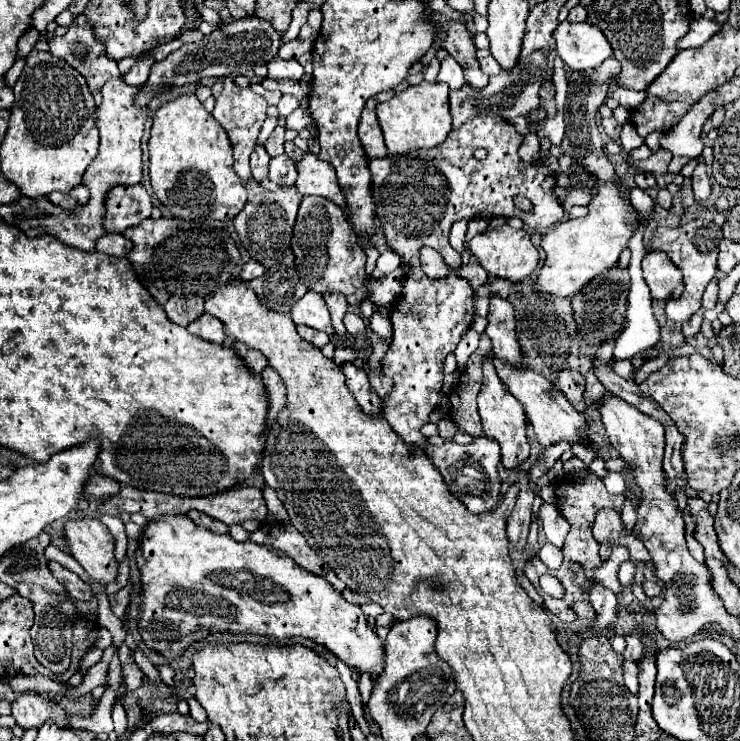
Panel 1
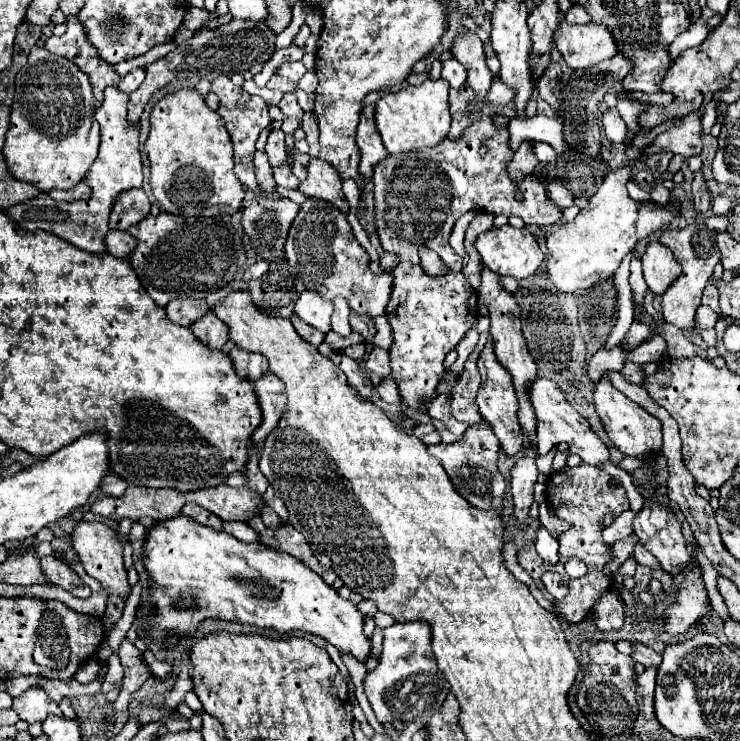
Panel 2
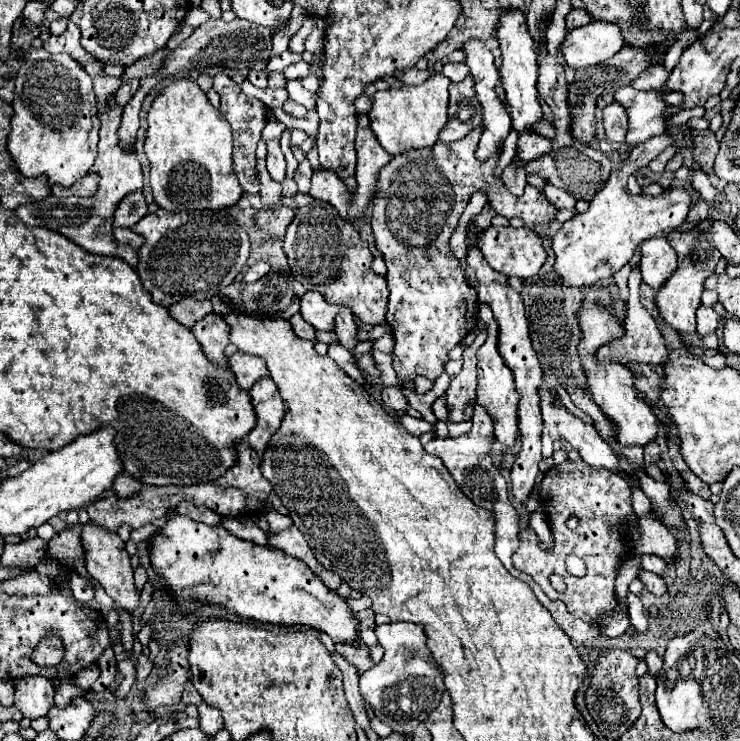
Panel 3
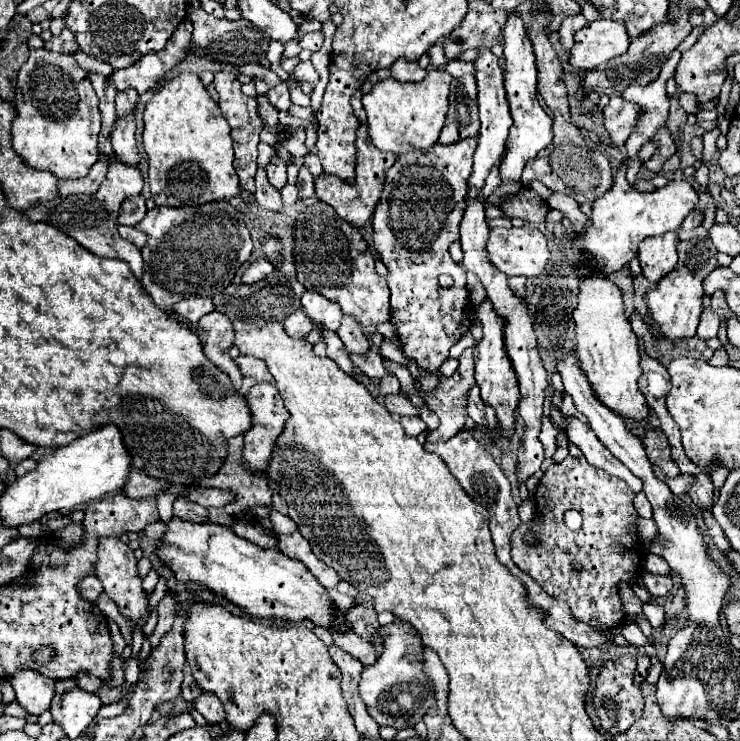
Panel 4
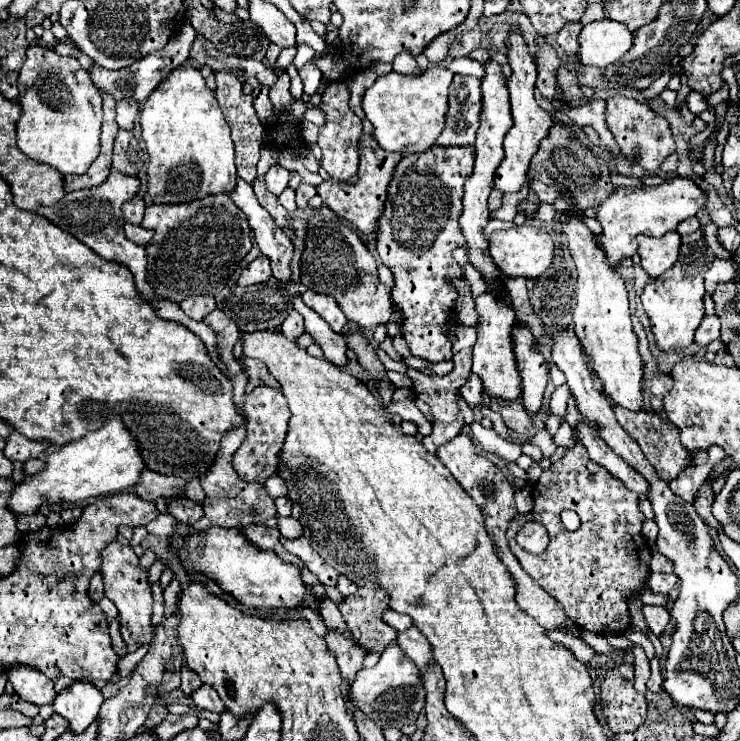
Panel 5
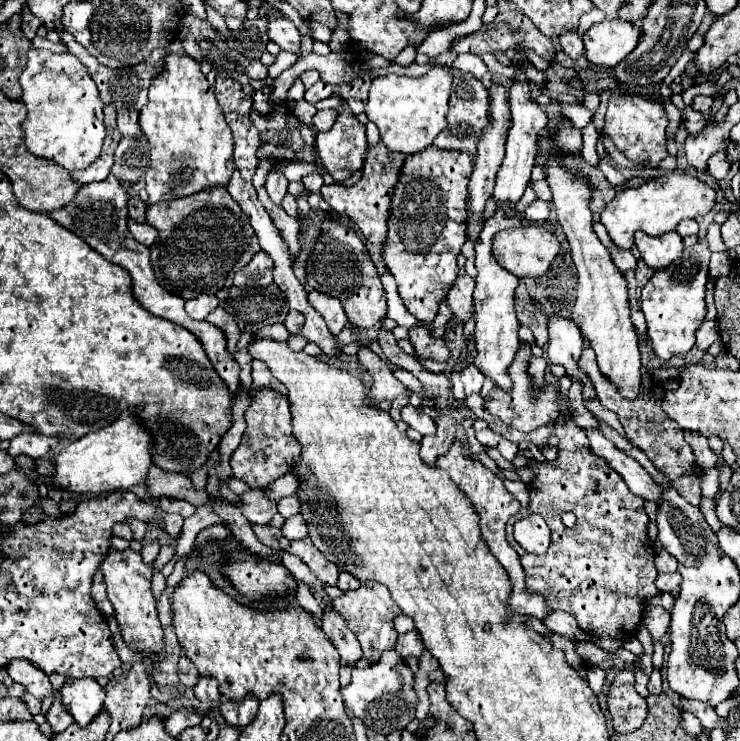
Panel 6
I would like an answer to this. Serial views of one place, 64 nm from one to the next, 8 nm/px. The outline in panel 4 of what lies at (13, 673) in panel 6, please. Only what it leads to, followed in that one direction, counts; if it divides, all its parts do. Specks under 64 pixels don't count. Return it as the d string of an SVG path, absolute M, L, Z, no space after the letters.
M20 670L16 676L10 678L10 684L16 692L16 702L20 702L20 706L24 706L28 714L40 716L44 710L50 708L54 696L54 682L40 672Z

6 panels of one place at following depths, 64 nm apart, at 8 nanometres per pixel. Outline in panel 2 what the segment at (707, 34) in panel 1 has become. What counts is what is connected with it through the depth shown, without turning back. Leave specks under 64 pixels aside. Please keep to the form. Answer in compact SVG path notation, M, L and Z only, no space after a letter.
M704 18L694 20L694 22L690 24L690 28L672 42L672 46L670 46L670 56L672 56L672 60L674 60L680 52L684 52L684 50L688 50L688 48L692 48L692 46L700 46L700 44L706 40L708 32L710 32L710 28L708 28L708 22L706 22Z

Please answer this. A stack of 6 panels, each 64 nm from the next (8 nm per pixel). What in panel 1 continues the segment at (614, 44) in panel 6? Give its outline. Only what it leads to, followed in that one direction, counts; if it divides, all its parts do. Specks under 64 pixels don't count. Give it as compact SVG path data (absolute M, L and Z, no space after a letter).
M564 20L554 30L554 40L558 56L572 70L598 68L606 58L612 56L606 36L590 22L572 24Z

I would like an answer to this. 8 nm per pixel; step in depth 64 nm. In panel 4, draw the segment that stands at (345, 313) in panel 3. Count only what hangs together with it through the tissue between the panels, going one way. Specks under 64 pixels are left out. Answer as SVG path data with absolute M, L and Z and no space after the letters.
M342 316L342 324L340 324L340 330L336 330L336 334L340 336L340 340L344 342L348 352L366 354L370 348L370 342L364 336L362 326L356 324L356 320L352 320L352 316Z

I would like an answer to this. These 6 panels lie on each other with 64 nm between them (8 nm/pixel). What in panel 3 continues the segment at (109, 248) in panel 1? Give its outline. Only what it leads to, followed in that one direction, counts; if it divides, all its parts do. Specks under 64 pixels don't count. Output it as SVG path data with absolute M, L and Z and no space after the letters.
M114 228L112 230L114 234L114 240L118 244L124 244L124 246L132 246L132 248L140 248L144 244L144 240L140 236L136 236L130 228Z

